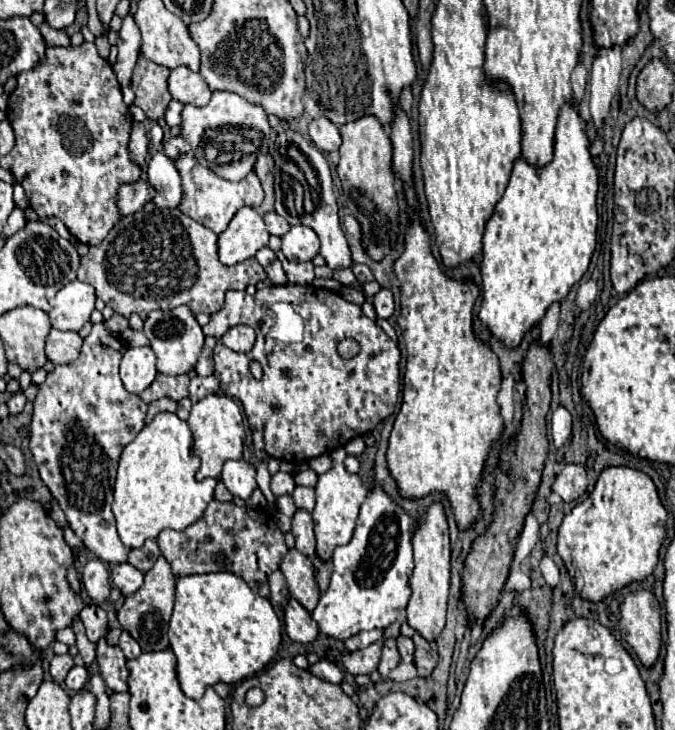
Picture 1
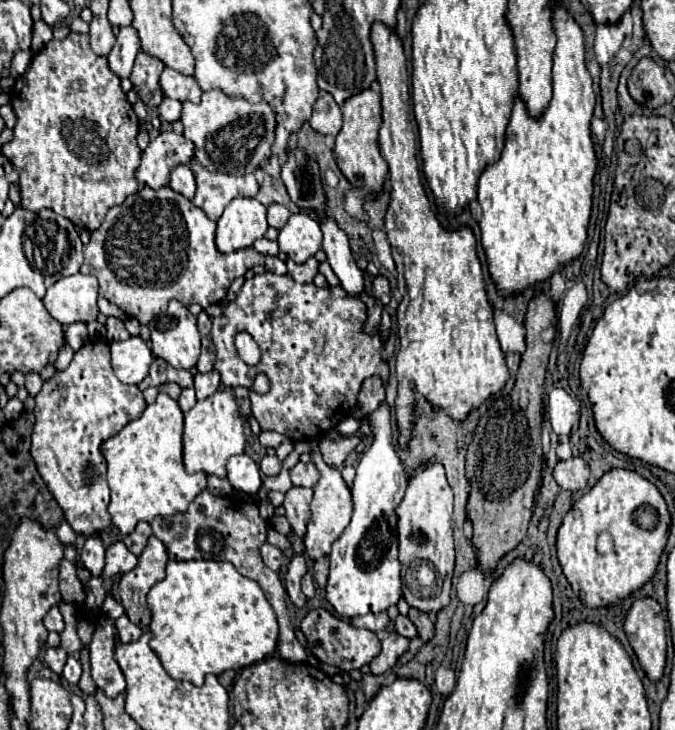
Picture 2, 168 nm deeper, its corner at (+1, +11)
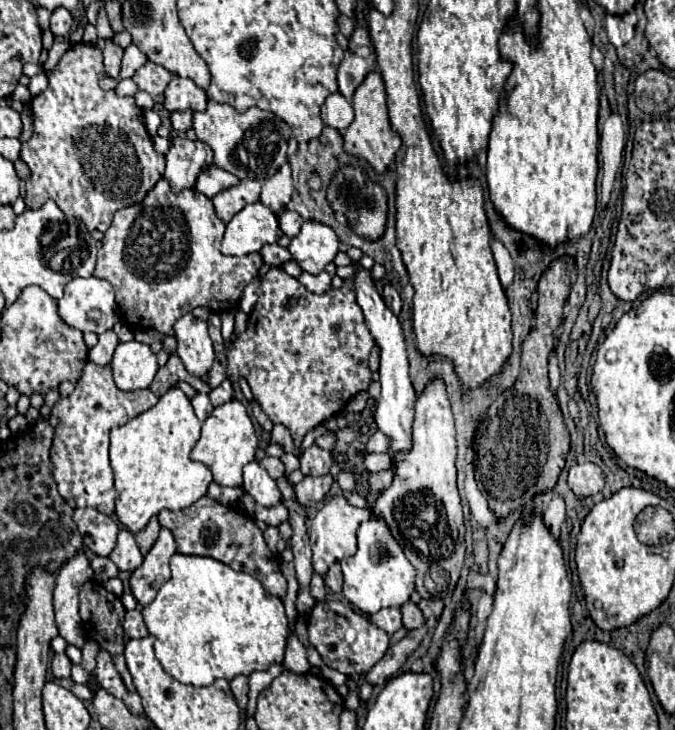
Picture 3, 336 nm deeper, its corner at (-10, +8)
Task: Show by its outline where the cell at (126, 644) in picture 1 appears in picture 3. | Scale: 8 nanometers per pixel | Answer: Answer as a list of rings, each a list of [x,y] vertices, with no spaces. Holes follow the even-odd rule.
[[[141,609],[127,611],[125,621],[123,621],[123,629],[125,629],[127,637],[131,637],[131,639],[143,639],[149,635],[145,621],[143,621],[143,615],[141,615]]]

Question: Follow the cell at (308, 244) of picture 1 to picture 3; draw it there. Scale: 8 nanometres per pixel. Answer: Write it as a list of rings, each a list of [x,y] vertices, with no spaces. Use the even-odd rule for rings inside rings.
[[[305,221],[301,231],[291,239],[289,253],[301,265],[303,271],[317,275],[337,255],[339,239],[329,225],[317,221]]]

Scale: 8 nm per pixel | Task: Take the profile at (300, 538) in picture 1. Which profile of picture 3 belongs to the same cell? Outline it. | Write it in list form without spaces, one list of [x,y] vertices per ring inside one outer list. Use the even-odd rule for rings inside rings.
[[[331,475],[305,477],[299,485],[295,485],[295,499],[303,507],[317,507],[317,503],[323,501],[329,489],[331,489]]]

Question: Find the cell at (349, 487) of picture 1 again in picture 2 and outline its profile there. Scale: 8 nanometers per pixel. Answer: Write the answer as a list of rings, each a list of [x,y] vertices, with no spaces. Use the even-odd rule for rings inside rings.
[[[322,438],[310,440],[310,456],[312,456],[312,462],[316,464],[316,468],[320,470],[320,480],[314,486],[314,498],[312,498],[312,504],[310,504],[312,516],[308,520],[306,534],[304,534],[304,548],[306,548],[306,554],[312,560],[318,560],[318,558],[330,554],[330,546],[334,544],[334,540],[340,538],[340,534],[344,532],[344,528],[348,526],[348,522],[352,518],[352,494],[350,494],[350,488],[344,484],[340,472],[336,468],[328,466],[322,460],[320,450],[318,450],[320,440]]]

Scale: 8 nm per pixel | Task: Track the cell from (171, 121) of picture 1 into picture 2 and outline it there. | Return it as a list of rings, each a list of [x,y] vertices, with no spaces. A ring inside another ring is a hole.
[[[164,98],[162,104],[158,106],[158,112],[160,112],[160,118],[164,118],[166,122],[176,122],[180,118],[180,112],[182,112],[182,102]]]

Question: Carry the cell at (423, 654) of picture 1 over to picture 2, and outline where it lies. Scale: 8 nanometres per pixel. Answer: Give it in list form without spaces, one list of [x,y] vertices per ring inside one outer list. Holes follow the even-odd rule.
[[[410,608],[408,616],[410,616],[410,620],[414,622],[414,626],[418,628],[420,638],[422,638],[424,642],[428,642],[428,640],[434,636],[434,624],[432,624],[432,620],[430,620],[430,614],[428,614],[428,612],[420,612],[420,610],[416,610],[416,608]]]

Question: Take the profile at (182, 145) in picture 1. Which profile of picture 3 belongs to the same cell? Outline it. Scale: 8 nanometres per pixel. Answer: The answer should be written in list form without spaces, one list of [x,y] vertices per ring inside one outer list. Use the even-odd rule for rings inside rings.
[[[173,137],[169,151],[165,153],[165,173],[171,191],[179,193],[181,189],[193,187],[199,171],[213,163],[213,151],[209,145],[191,141],[187,137]]]

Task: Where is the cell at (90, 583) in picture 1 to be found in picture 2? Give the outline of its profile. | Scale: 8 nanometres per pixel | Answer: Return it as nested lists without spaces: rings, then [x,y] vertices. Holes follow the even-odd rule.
[[[92,534],[86,538],[84,548],[80,552],[80,560],[82,564],[92,572],[92,576],[100,576],[102,568],[104,568],[104,544],[102,538],[98,534]]]

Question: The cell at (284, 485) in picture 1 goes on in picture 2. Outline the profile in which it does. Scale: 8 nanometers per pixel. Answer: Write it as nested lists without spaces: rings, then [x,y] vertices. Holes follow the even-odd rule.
[[[264,456],[260,462],[260,470],[266,476],[276,476],[280,472],[280,466],[282,466],[282,462],[278,460],[278,456]]]

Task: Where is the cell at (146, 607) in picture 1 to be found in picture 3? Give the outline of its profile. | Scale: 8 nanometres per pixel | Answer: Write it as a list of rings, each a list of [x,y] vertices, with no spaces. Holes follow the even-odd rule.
[[[161,529],[159,539],[155,541],[153,549],[145,555],[143,565],[131,573],[131,591],[141,607],[147,607],[155,599],[161,585],[171,579],[169,559],[171,555],[175,555],[175,551],[177,547],[171,531]]]

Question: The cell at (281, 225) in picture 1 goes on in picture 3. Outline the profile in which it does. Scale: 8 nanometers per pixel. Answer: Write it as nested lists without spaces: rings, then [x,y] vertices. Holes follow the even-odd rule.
[[[285,209],[283,215],[279,217],[279,227],[281,227],[283,235],[287,235],[287,237],[295,237],[301,229],[301,223],[303,223],[303,217],[297,211]]]

